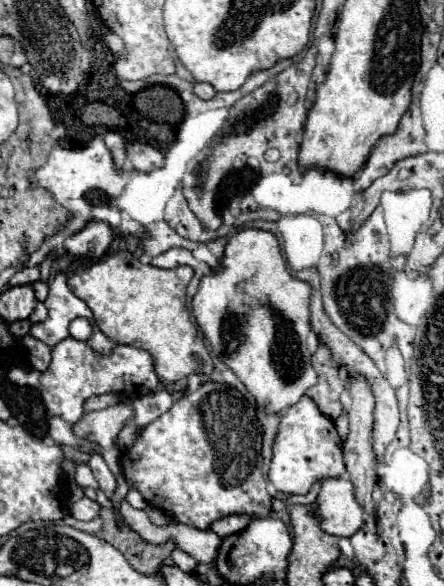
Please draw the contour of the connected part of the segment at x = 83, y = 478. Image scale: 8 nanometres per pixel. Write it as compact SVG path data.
M80 464L80 466L76 468L74 480L76 480L76 484L80 484L80 486L92 486L92 488L98 488L98 484L96 484L96 480L94 480L94 476L92 476L92 470L90 470L88 466L84 466L84 464Z

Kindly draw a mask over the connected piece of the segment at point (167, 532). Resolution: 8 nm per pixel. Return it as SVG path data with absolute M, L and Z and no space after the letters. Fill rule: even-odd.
M122 502L120 512L126 520L126 524L138 532L148 544L166 544L174 542L178 550L190 554L196 558L196 562L202 564L214 564L222 538L214 534L212 530L196 530L186 524L170 520L166 526L156 526L150 522L148 514L144 510L132 508L128 502Z

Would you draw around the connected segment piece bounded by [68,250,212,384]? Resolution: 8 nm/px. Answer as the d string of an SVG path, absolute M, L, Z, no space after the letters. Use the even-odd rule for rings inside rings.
M128 250L114 252L88 268L68 276L68 288L88 304L94 322L104 336L118 344L130 344L152 354L156 374L164 384L172 384L192 372L210 374L212 360L204 346L204 336L190 320L186 308L186 286L194 270L178 266L172 270L142 264Z

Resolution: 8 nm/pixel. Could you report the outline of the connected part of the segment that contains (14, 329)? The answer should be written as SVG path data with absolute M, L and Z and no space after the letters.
M16 320L16 322L12 322L12 324L8 324L8 328L10 328L10 332L16 336L16 338L22 338L22 336L26 336L28 334L28 330L30 330L30 320Z

